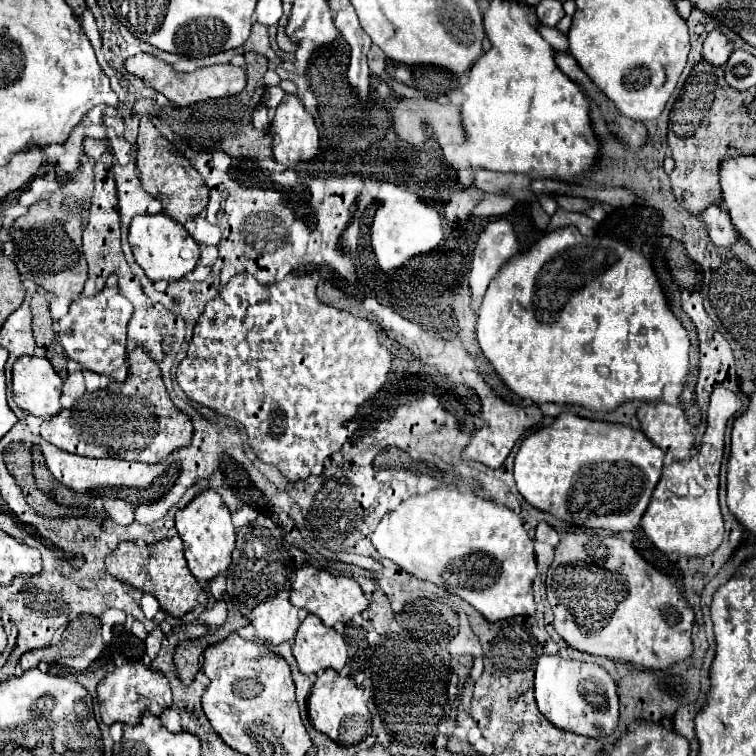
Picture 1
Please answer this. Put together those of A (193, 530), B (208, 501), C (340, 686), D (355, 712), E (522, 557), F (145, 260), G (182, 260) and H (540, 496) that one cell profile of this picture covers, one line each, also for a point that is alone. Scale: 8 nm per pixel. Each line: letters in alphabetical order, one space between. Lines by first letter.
A B
C D
E
F G
H

